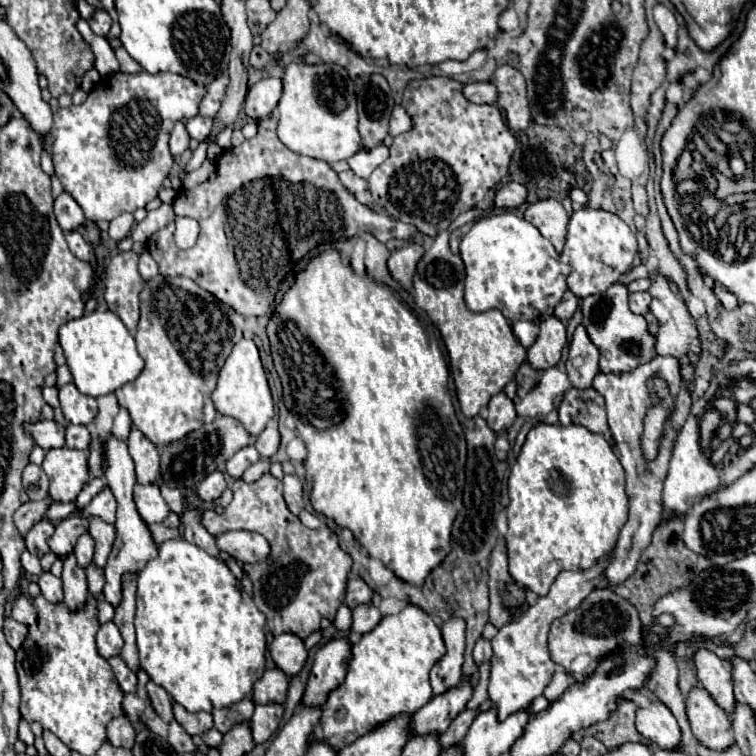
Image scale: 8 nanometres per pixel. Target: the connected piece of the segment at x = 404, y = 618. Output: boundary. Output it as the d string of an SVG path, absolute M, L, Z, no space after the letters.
M406 605L398 615L382 617L382 621L352 645L348 675L342 685L328 693L322 705L322 735L338 751L358 737L374 731L380 723L398 713L416 713L432 697L430 669L446 653L440 627L420 607Z

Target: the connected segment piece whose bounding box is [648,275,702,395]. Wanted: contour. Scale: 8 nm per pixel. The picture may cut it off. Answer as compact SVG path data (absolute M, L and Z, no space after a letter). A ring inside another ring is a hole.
M660 275L652 277L652 287L648 293L652 295L650 311L654 313L654 317L662 325L658 331L658 337L656 337L656 353L658 355L672 355L678 359L680 377L686 383L688 393L692 395L694 393L694 369L696 369L696 363L700 361L700 353L702 353L702 341L700 341L698 331L696 331L696 325L694 325L684 301L670 291L668 281L664 277L660 277Z

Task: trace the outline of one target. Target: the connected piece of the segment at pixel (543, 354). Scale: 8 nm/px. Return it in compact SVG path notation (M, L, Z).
M550 315L540 323L540 335L536 343L528 349L528 357L532 367L548 369L560 361L562 349L566 345L566 325Z

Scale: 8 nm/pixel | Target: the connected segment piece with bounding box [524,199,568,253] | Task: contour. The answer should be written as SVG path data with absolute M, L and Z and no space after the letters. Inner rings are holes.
M542 199L528 207L524 219L530 221L552 245L558 253L562 253L566 241L566 227L568 227L568 213L564 211L562 203L556 199Z

